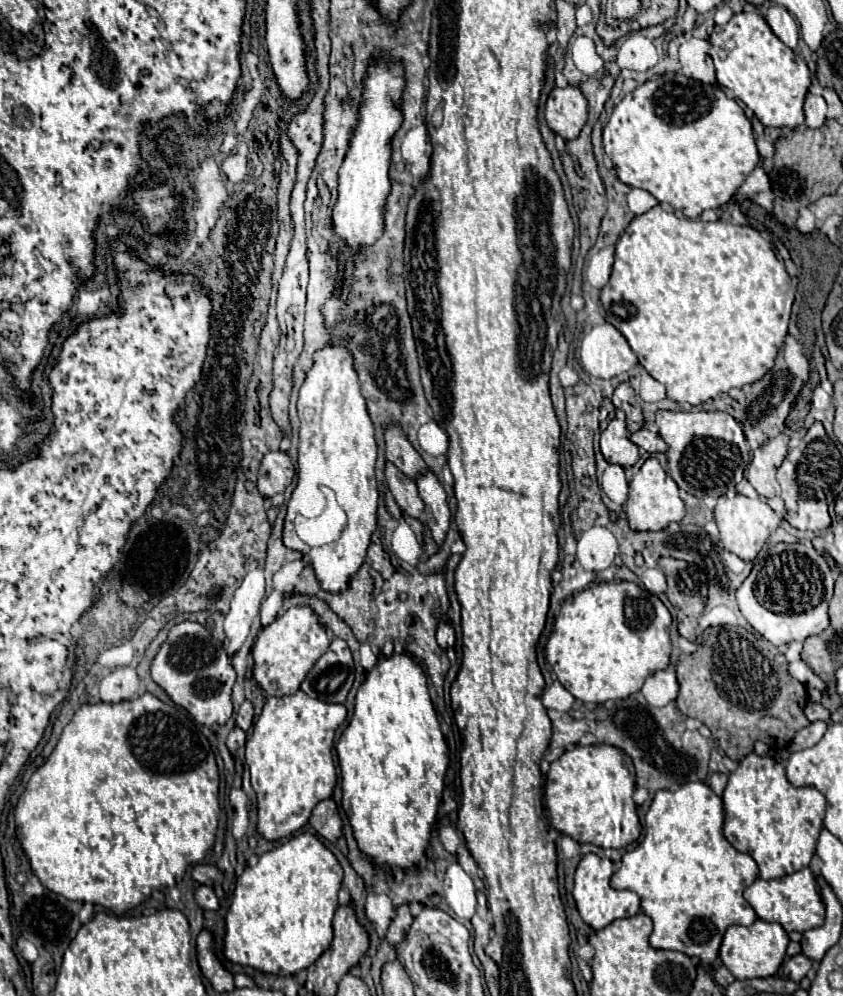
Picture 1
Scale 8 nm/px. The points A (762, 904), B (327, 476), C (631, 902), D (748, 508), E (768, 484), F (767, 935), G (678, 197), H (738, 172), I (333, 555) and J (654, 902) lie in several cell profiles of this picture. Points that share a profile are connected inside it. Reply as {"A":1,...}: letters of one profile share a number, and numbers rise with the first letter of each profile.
{"A":1,"B":2,"C":3,"D":4,"E":5,"F":6,"G":7,"H":7,"I":2,"J":8}

